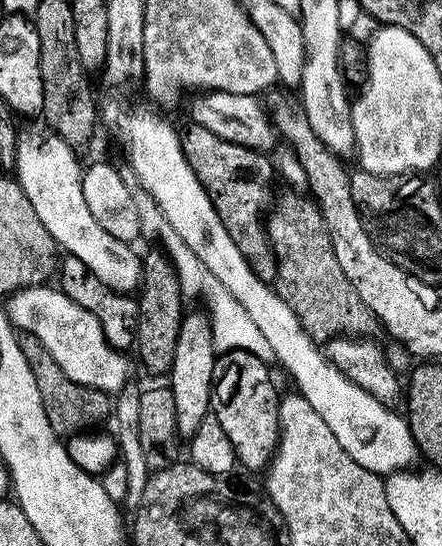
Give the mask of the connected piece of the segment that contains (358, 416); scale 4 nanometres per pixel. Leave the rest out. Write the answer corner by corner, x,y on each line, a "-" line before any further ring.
110,105
107,109
105,106
104,109
105,124
107,121
118,132
118,137
122,140
127,155
130,156
130,169
138,176
137,184
148,191
148,195
160,207
164,219
168,219
168,223
172,223
172,231
176,231
176,235
180,235
180,239
184,239
184,243
188,243
190,253
198,256
197,264
205,272
211,273
220,283
224,283
224,287
228,291
232,291
236,303
240,303
240,307
244,307
244,311
248,311
248,315
252,315
252,323
256,323
256,327
260,327
264,339
268,339
268,343
272,347
274,361
282,364
294,376
294,381
298,384
295,385
297,392
301,393
304,399
308,399
308,403
312,403
312,411
316,411
316,415
320,415
320,419
324,419
324,423
328,423
328,427
332,431
332,435
336,435
340,447
344,447
344,451
348,451
348,455
352,455
352,459
356,459
356,463
360,463
360,467
368,467
368,471
373,473
389,475
409,470
413,466
410,464
416,459
419,460
420,454
417,444
413,441
407,418
401,412
400,414
394,413
398,411
391,406
372,399
372,395
368,395
368,391
364,391
364,387
356,387
356,383
352,383
352,379
344,376
326,358
319,342
313,341
306,334
296,311
292,311
292,307
288,307
288,303
284,303
277,288
261,281
254,274
252,267
244,259
240,247
236,247
232,235
228,235
228,227
224,227
208,191
204,191
200,179
196,179
196,171
192,171
192,167
188,167
188,159
184,159
179,130
177,128
174,130
161,117
162,113
157,108
146,105
134,105
131,109
121,109
118,105

